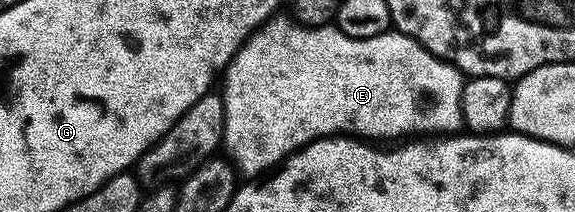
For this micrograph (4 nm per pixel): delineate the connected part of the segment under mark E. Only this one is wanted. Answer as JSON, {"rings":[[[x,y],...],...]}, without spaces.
{"rings":[[[272,17],[252,33],[247,40],[240,45],[239,51],[231,59],[230,65],[227,67],[225,74],[222,76],[223,88],[221,88],[221,94],[223,96],[223,142],[221,144],[222,150],[225,152],[226,158],[230,160],[233,164],[236,172],[243,177],[258,177],[264,173],[270,172],[272,169],[279,166],[288,155],[292,155],[294,151],[299,151],[306,143],[312,143],[318,139],[325,139],[328,137],[358,137],[364,141],[379,141],[375,139],[395,139],[391,141],[399,141],[404,137],[423,137],[426,131],[443,131],[439,133],[455,133],[464,126],[462,111],[461,111],[461,97],[463,84],[465,82],[465,76],[462,71],[459,71],[452,63],[446,63],[443,59],[439,59],[433,53],[429,53],[420,43],[418,43],[413,37],[408,35],[402,35],[400,31],[389,30],[385,33],[381,33],[377,37],[361,37],[360,39],[354,39],[349,37],[345,33],[339,31],[338,26],[328,25],[325,27],[302,27],[299,23],[292,21],[290,18],[284,17],[284,19],[279,19],[280,17]]]}

